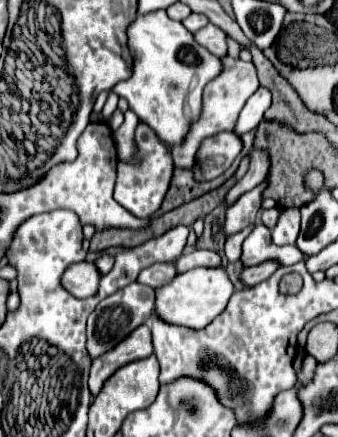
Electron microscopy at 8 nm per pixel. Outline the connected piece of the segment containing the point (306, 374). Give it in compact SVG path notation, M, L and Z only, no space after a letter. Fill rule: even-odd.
M305 356L305 364L303 364L303 370L297 374L299 376L299 384L301 382L307 382L307 378L313 378L313 374L315 374L315 358L309 358L309 356Z

